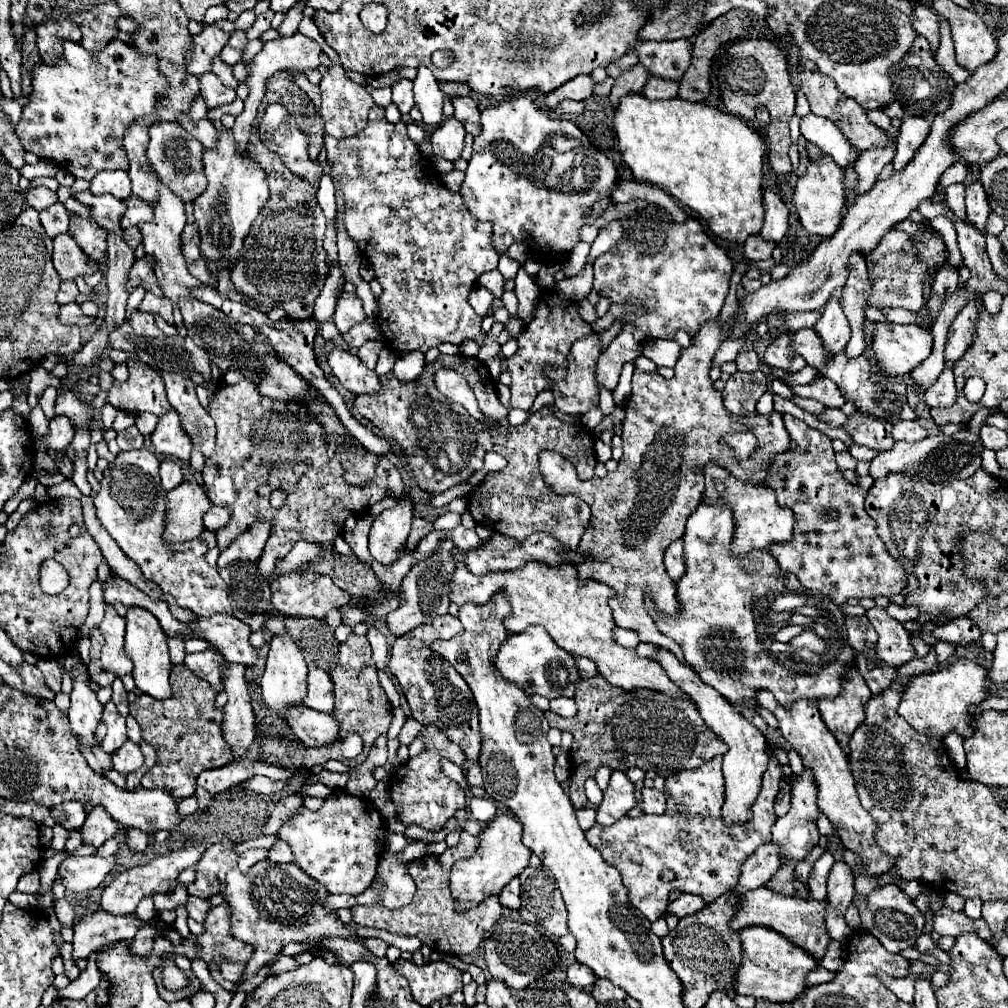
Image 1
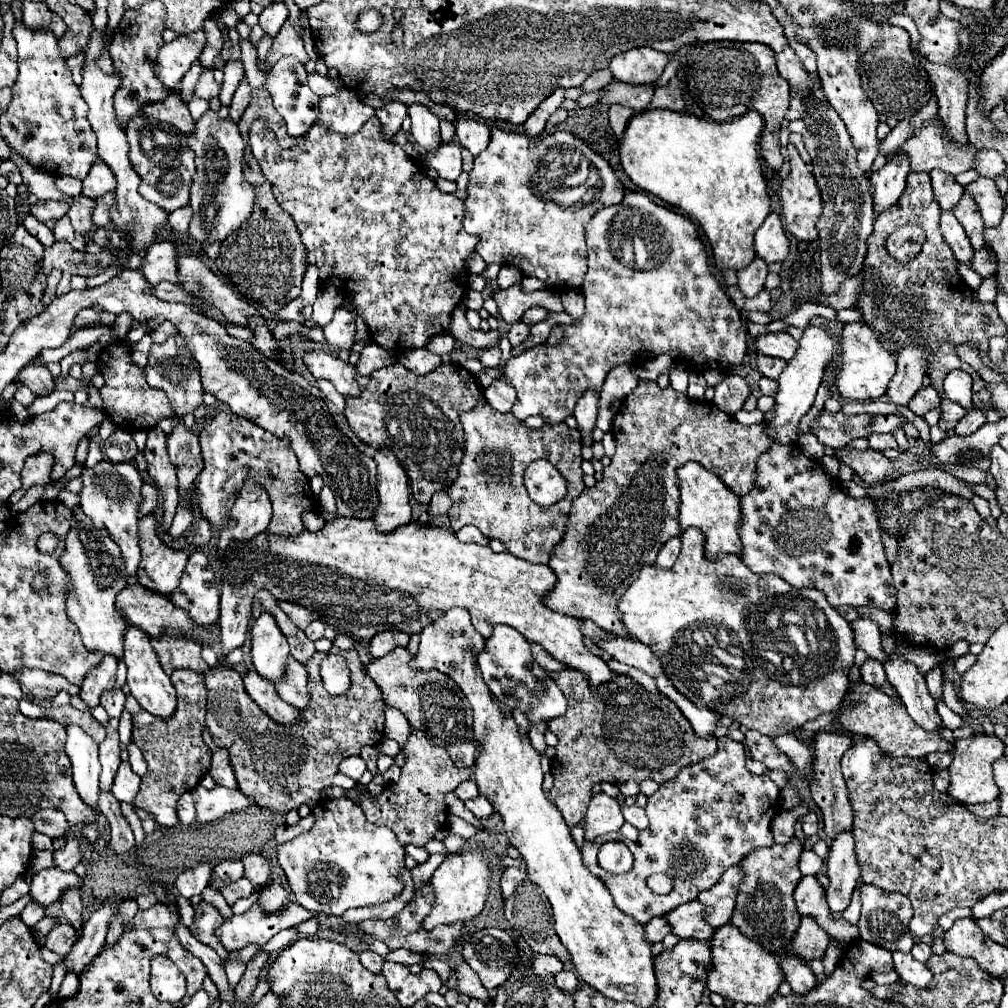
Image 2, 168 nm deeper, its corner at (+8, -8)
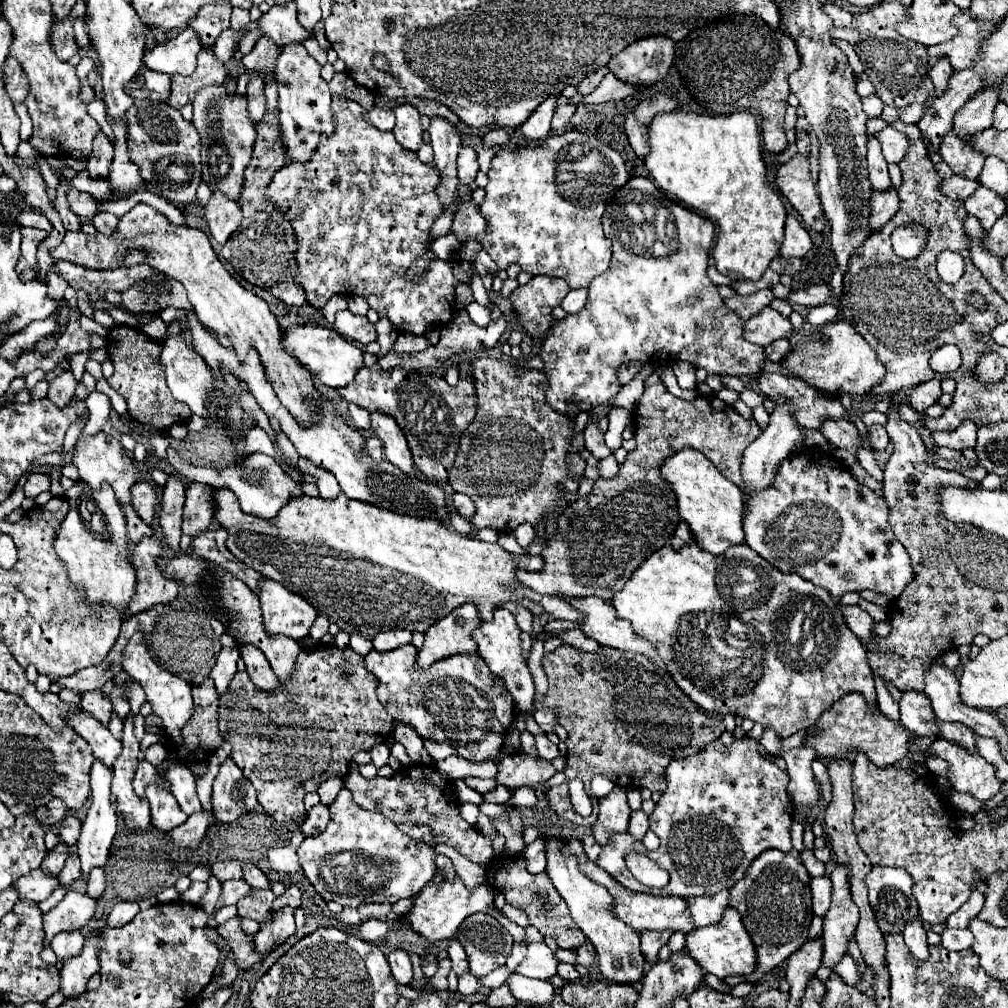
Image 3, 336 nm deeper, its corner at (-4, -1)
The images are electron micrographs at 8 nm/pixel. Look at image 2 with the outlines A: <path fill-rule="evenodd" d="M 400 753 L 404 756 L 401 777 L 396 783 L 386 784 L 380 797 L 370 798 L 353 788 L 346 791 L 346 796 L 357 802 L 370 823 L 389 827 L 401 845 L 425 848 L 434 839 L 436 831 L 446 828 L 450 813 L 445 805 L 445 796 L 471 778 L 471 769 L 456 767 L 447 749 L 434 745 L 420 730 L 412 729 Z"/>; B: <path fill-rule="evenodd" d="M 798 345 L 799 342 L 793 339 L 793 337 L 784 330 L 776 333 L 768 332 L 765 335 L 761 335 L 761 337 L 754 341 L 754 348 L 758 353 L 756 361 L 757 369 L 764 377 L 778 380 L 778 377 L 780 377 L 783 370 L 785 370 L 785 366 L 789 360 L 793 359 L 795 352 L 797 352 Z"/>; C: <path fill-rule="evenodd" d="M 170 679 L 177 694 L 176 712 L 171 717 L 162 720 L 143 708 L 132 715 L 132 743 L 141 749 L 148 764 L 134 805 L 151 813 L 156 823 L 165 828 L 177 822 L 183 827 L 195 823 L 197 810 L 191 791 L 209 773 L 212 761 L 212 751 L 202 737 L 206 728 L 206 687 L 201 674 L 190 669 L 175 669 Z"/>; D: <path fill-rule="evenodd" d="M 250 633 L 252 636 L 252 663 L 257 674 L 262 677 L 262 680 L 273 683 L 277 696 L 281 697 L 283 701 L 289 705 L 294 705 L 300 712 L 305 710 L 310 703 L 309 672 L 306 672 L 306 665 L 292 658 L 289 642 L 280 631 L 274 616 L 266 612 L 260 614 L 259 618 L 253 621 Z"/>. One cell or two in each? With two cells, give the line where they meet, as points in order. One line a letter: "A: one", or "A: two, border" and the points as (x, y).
A: one
B: two, border (758, 353), (762, 352), (769, 356), (777, 356), (787, 362)
C: two, border (190, 792), (186, 791), (176, 803), (176, 814), (179, 821)
D: two, border (291, 657), (285, 663), (285, 679), (275, 686)

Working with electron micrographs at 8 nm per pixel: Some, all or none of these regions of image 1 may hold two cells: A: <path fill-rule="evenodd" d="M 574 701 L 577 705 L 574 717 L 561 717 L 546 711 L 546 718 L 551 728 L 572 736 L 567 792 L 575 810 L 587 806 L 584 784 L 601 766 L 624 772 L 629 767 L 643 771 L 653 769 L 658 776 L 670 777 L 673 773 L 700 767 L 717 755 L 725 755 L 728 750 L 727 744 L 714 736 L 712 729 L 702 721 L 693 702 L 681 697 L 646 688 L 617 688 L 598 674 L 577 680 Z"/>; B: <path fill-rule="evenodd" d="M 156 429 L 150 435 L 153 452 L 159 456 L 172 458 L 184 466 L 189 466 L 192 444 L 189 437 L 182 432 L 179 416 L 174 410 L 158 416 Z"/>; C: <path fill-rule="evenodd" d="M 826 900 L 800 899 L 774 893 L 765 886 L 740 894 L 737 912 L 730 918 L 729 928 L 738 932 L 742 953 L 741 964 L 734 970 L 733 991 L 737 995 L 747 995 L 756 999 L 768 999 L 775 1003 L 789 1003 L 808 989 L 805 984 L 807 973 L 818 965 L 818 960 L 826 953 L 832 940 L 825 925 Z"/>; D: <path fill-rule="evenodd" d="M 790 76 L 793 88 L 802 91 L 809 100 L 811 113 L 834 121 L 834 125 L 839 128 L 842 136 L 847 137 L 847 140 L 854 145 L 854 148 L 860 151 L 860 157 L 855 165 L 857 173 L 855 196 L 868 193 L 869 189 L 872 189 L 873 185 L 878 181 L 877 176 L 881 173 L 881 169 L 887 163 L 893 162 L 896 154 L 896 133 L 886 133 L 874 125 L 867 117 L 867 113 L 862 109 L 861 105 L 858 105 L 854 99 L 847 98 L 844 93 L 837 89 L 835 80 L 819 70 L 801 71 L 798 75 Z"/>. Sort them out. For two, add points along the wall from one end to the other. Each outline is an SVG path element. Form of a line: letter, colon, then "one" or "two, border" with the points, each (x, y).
A: one
B: one
C: two, border (738, 932), (745, 926), (767, 926), (776, 930), (811, 956), (818, 959)
D: two, border (891, 132), (889, 134), (889, 143), (867, 148), (860, 152)

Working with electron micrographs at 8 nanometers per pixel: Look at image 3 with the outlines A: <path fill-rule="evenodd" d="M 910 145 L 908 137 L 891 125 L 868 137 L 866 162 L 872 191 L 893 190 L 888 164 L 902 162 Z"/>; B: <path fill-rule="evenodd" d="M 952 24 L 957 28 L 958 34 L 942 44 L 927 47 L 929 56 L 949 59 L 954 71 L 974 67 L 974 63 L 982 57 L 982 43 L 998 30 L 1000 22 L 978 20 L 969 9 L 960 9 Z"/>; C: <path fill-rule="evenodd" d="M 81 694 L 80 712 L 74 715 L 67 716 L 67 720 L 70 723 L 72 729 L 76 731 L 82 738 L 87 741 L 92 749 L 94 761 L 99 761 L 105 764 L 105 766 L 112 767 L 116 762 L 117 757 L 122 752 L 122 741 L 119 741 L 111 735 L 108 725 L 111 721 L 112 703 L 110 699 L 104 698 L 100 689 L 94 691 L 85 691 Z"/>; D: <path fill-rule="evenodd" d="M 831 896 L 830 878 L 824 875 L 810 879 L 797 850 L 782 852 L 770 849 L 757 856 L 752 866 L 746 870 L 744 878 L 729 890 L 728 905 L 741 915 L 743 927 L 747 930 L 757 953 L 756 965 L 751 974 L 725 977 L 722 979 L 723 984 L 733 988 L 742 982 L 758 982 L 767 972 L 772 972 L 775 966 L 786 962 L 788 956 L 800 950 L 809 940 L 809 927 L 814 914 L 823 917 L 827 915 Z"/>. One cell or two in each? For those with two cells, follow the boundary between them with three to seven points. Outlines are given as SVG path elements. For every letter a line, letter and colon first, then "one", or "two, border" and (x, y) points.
A: two, border (871, 136), (880, 144), (880, 150), (887, 165)
B: one
C: two, border (80, 711), (86, 710), (107, 725)
D: two, border (811, 879), (809, 886), (811, 911), (813, 914)

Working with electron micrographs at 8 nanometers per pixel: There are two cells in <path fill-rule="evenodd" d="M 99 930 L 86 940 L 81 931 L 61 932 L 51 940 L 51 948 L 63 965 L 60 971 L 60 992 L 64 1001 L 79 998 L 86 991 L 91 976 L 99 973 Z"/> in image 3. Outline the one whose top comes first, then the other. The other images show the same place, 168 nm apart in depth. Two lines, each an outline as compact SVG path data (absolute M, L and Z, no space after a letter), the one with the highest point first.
M81 931L61 932L51 940L51 948L57 954L58 960L62 963L69 961L69 958L78 956L84 946L85 939Z
M99 930L93 931L84 941L78 956L69 958L69 961L61 966L60 992L64 996L64 1001L82 996L89 978L99 973L98 934Z

